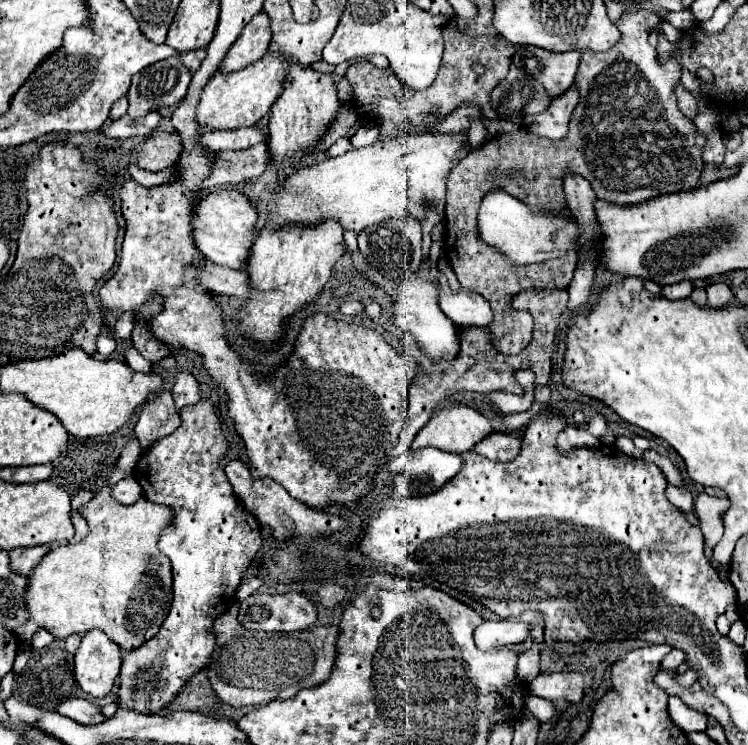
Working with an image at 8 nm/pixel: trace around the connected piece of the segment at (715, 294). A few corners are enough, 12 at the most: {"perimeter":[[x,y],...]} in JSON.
{"perimeter":[[712,284],[708,292],[708,308],[728,306],[732,292],[726,284]]}

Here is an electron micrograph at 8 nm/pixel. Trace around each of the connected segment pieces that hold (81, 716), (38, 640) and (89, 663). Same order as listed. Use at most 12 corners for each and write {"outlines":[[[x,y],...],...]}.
{"outlines":[[[68,698],[56,710],[78,724],[104,720],[100,708],[84,698]],[[38,628],[32,636],[32,648],[50,646],[54,636],[46,628]],[[86,632],[74,654],[76,680],[92,698],[112,690],[120,646]]]}

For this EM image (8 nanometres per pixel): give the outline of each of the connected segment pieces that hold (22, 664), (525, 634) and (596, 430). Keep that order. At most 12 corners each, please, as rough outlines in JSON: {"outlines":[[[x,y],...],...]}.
{"outlines":[[[24,646],[16,656],[12,672],[20,674],[30,658],[31,647]],[[520,620],[484,622],[476,628],[482,650],[522,644],[530,624]],[[602,414],[584,424],[592,436],[600,438],[606,430]]]}

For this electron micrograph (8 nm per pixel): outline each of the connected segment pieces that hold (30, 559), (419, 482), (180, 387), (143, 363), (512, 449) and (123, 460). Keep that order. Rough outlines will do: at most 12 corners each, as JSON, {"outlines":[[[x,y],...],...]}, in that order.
{"outlines":[[[48,544],[14,548],[12,570],[28,576],[48,552]],[[438,448],[410,452],[396,496],[440,490],[464,466]],[[190,372],[176,374],[172,388],[178,412],[202,400]],[[126,348],[124,358],[134,370],[150,372],[152,364],[136,350]],[[492,432],[474,446],[494,462],[512,460],[520,438]],[[136,438],[124,448],[110,484],[136,468],[140,448]]]}

